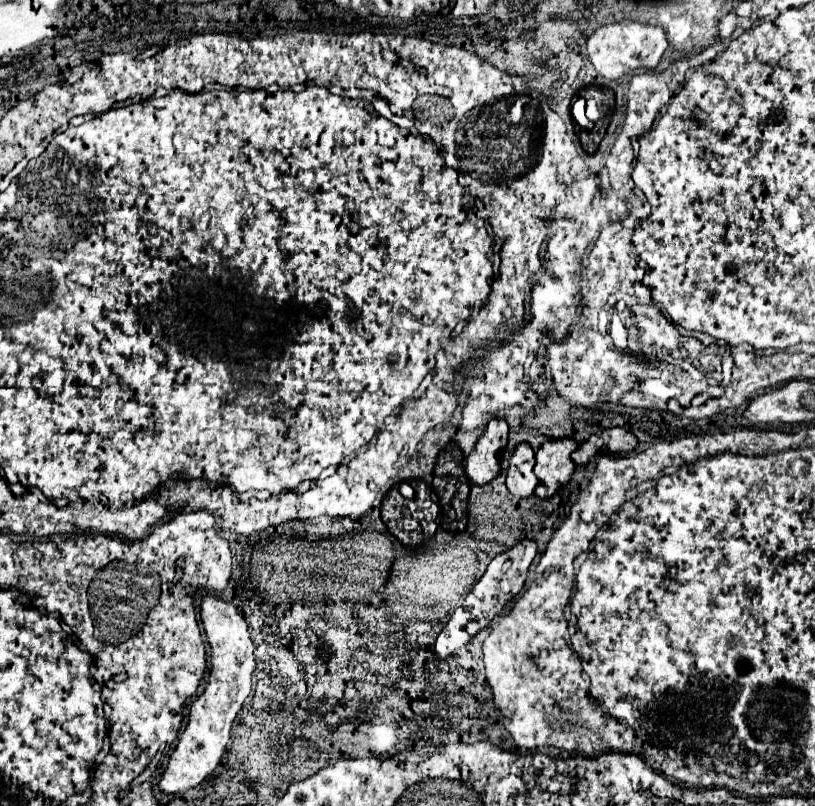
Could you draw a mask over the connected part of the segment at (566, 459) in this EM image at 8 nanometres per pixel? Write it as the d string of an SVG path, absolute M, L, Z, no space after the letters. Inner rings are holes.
M573 438L549 440L539 446L535 452L535 476L539 478L539 486L535 488L537 498L549 498L569 482L575 470L571 460L573 450L577 450L577 442Z

